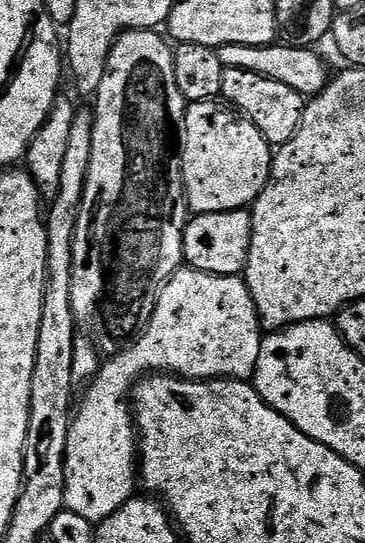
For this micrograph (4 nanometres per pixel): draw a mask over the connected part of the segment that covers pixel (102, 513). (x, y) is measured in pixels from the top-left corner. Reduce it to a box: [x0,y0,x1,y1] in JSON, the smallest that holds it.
[64,267,263,523]

